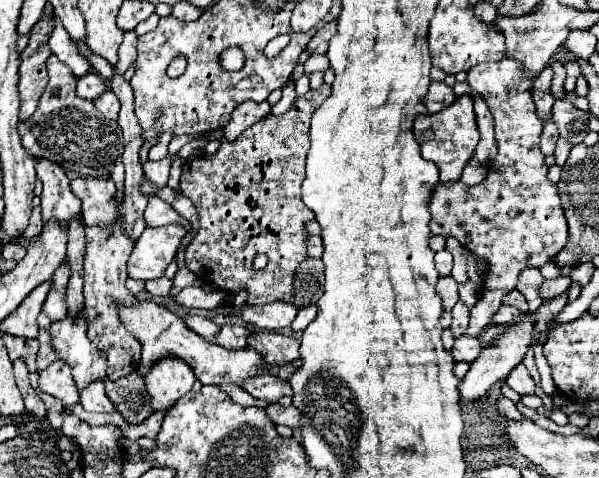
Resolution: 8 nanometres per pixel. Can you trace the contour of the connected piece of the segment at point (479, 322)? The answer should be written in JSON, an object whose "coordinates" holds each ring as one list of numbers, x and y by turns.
{"coordinates":[[502,59,494,63,482,63,474,65,474,69,468,71,468,85,482,95,482,99,488,103,492,117,494,117,494,131,496,131,496,143,498,143,498,155,490,161,490,173,486,179,478,185,466,185,460,179,438,183,430,193,430,229,434,235,444,237,456,237,462,247,472,251,474,255,482,257,488,263,488,279,482,291,482,297,478,303,470,309,470,325,466,335,478,337,486,327,490,325,494,313,502,305,502,297,512,291,518,283,518,273,524,267,540,267,546,261,550,261,554,255,562,251,562,247,568,241,568,225,564,219,564,209,560,205,558,189,546,179,548,167,544,163,544,155,538,149,538,137,542,133,542,121,536,115,532,97,530,97,530,85,532,79,522,75,522,63,516,59]]}

